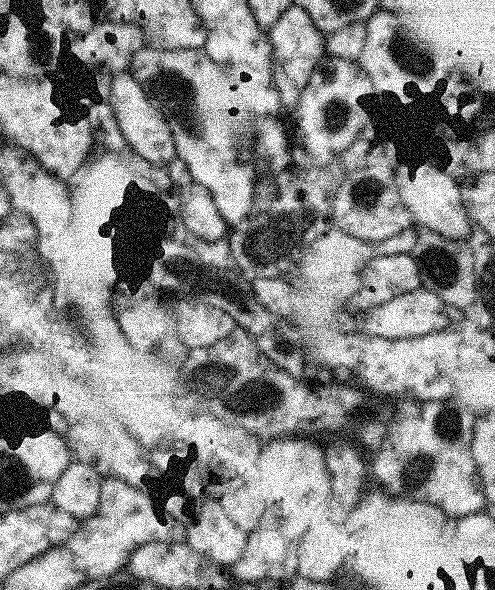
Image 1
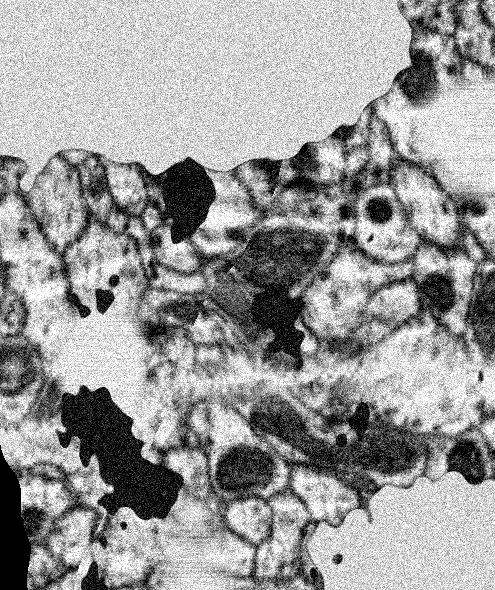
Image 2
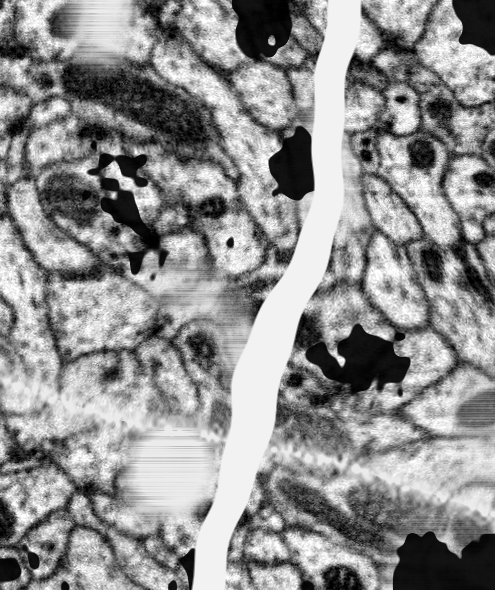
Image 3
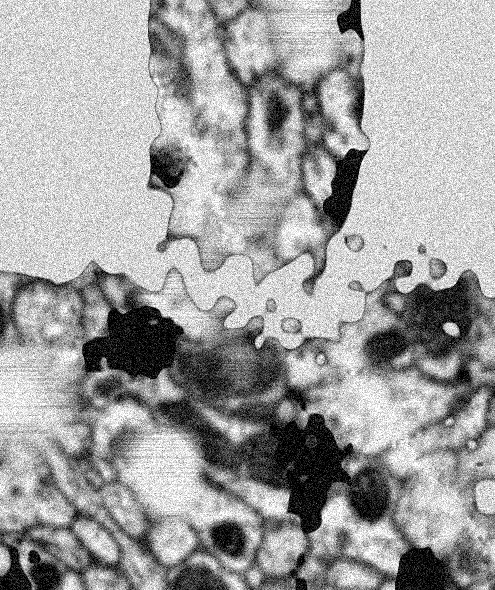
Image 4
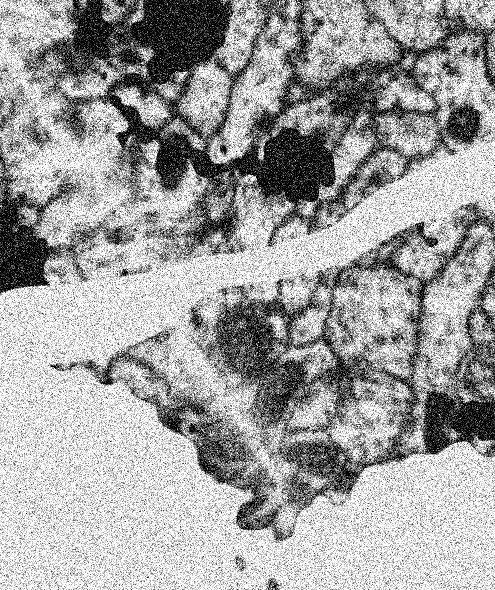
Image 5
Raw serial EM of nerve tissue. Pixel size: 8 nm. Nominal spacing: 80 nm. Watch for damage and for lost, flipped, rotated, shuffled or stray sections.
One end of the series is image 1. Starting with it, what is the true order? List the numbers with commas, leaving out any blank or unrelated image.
1, 2, 5, 4, 3

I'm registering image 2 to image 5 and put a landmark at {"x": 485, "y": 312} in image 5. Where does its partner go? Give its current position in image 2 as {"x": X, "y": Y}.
{"x": 7, "y": 299}

